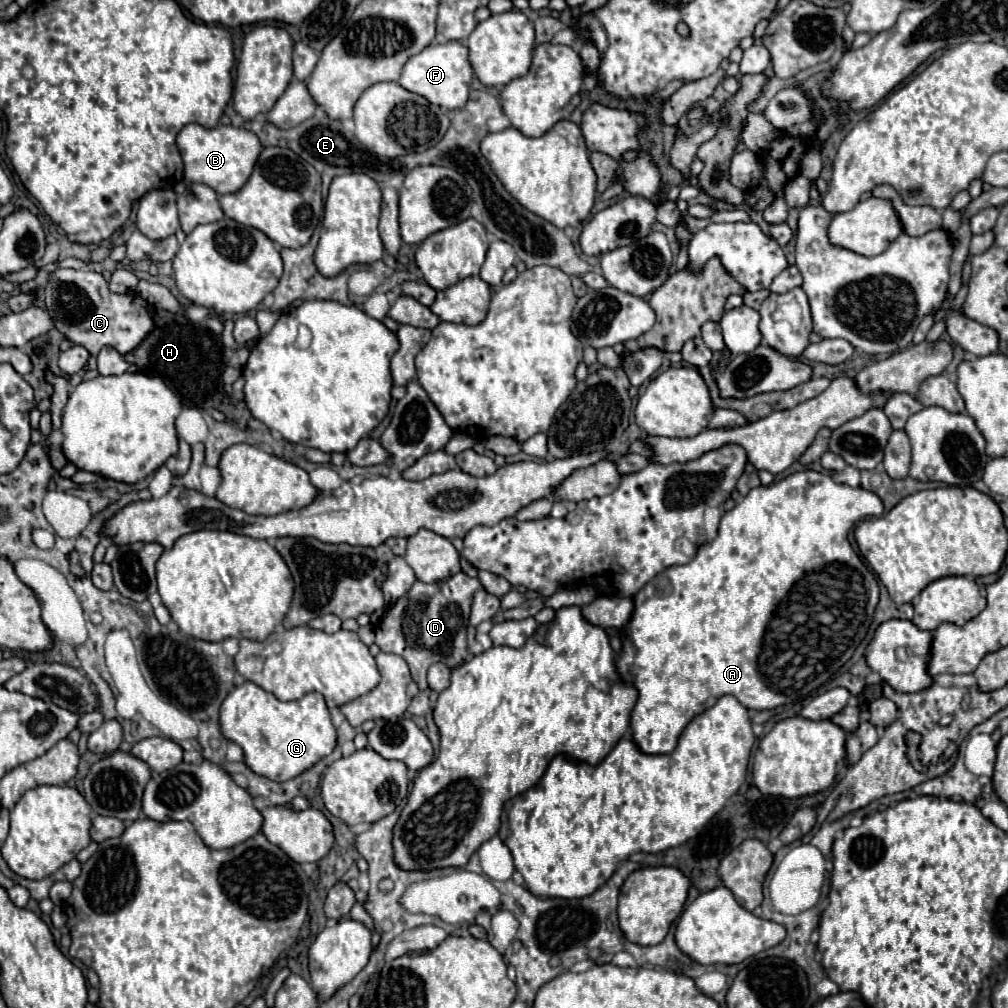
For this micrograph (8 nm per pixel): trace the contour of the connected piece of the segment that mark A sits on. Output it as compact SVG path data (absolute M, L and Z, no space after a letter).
M797 471L787 475L781 481L775 481L767 487L755 487L747 493L747 497L737 503L731 511L727 511L719 523L719 535L697 547L697 555L687 565L677 565L661 571L657 577L653 577L633 599L635 599L635 611L631 617L631 629L627 631L627 637L623 641L623 653L617 661L617 671L625 681L631 681L639 689L639 699L631 711L631 731L633 741L639 745L643 753L671 753L677 747L677 739L687 727L687 723L703 713L705 709L713 707L719 697L733 695L737 701L747 709L775 709L779 705L787 705L793 701L799 701L803 697L809 697L817 687L821 687L825 681L829 681L855 653L857 645L865 639L869 625L873 621L875 607L879 603L879 585L873 577L873 573L865 567L865 563L859 559L859 555L853 551L847 535L849 529L871 515L881 515L883 503L873 491L865 491L861 487L849 487L843 483L835 483L829 475L823 475L819 471Z

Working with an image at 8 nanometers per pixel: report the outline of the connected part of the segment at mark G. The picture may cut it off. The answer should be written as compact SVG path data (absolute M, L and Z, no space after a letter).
M245 681L235 687L220 706L219 726L223 735L245 753L247 767L271 781L287 781L313 767L335 749L337 737L323 695L307 693L297 701L279 701L273 693Z

